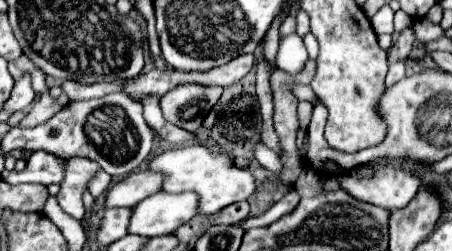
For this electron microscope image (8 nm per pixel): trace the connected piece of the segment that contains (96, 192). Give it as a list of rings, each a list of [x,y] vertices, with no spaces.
[[[98,170],[96,176],[92,176],[92,180],[88,182],[88,190],[92,192],[94,198],[98,198],[108,188],[110,188],[110,174],[106,174],[104,170]]]

